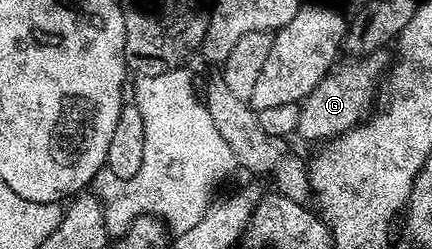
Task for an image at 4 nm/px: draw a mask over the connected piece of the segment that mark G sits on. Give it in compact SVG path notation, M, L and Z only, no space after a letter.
M362 58L351 63L354 65L347 76L341 66L335 67L307 94L297 111L298 128L308 139L314 140L319 136L322 142L329 141L353 128L371 111L370 103L374 100L374 62L373 59Z

